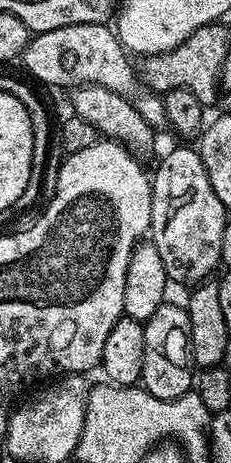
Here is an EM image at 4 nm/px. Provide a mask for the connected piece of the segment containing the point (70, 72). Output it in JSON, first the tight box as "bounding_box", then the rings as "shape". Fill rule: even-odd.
{"bounding_box":[21,22,168,130],"shape":[[[98,22],[67,25],[36,33],[21,57],[28,72],[39,81],[67,89],[87,85],[109,88],[127,99],[154,130],[164,129],[168,125],[164,99],[160,93],[146,88],[142,83],[135,84],[137,70],[130,61],[132,59],[118,40],[116,31],[110,25]]]}

